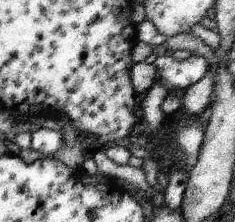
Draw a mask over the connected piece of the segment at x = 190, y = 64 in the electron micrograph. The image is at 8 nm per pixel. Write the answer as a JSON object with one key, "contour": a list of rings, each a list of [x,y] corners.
{"contour":[[[158,54],[155,60],[157,66],[157,78],[164,79],[166,86],[187,89],[198,82],[213,67],[212,58],[204,56],[192,56],[180,62],[172,56]]]}

